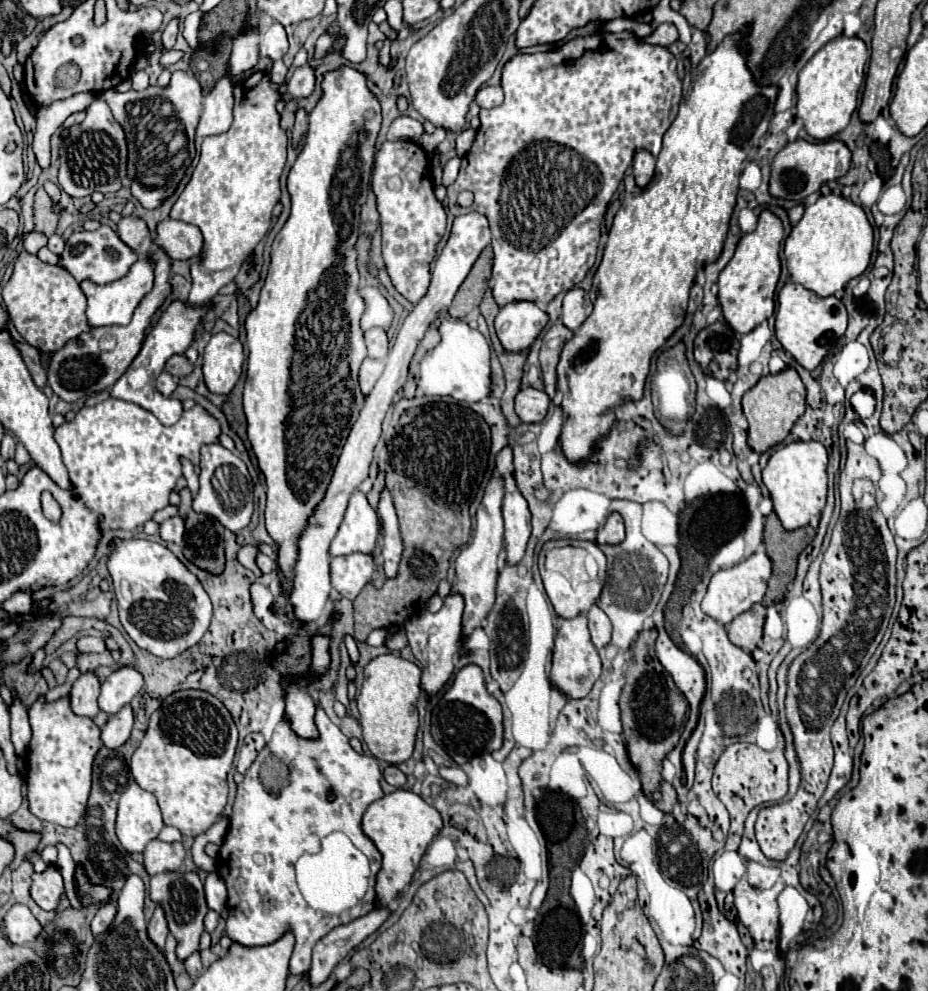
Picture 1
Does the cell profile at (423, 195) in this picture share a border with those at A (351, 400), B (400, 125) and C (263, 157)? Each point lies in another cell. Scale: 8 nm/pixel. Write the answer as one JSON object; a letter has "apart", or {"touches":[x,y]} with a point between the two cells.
{"A":{"touches":[372,168]},"B":{"touches":[402,139]},"C":"apart"}

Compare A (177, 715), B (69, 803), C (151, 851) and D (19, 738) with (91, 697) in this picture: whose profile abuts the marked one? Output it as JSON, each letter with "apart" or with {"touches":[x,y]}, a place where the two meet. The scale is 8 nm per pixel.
{"A":"apart","B":{"touches":[74,712]},"C":"apart","D":"apart"}

